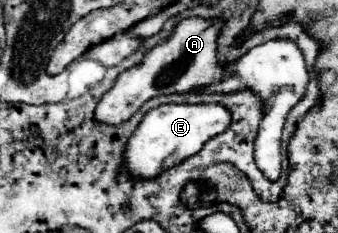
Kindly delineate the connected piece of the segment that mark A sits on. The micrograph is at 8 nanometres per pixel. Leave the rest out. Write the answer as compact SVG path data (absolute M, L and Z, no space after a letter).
M187 17L181 19L165 43L155 45L143 57L143 61L131 69L125 69L111 91L97 103L95 117L109 125L119 125L133 117L139 107L157 95L187 93L205 89L209 93L233 93L233 89L253 89L261 93L265 101L265 113L255 139L255 163L257 167L275 181L281 173L281 135L289 111L303 99L309 83L307 65L303 53L293 39L271 39L247 51L241 59L223 65L217 57L217 39L225 25L225 19Z

